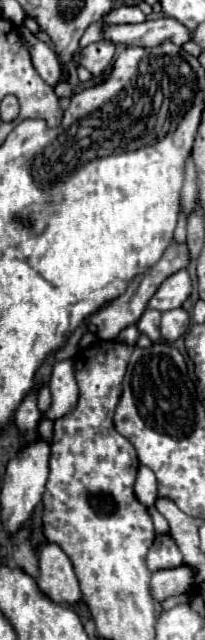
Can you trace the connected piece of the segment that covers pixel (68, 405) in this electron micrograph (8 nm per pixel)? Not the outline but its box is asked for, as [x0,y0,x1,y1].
[44,359,78,421]

